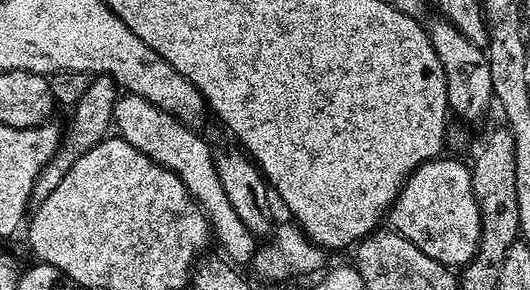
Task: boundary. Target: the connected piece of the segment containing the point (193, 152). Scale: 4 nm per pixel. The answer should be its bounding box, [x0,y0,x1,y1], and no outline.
[113,93,257,264]

